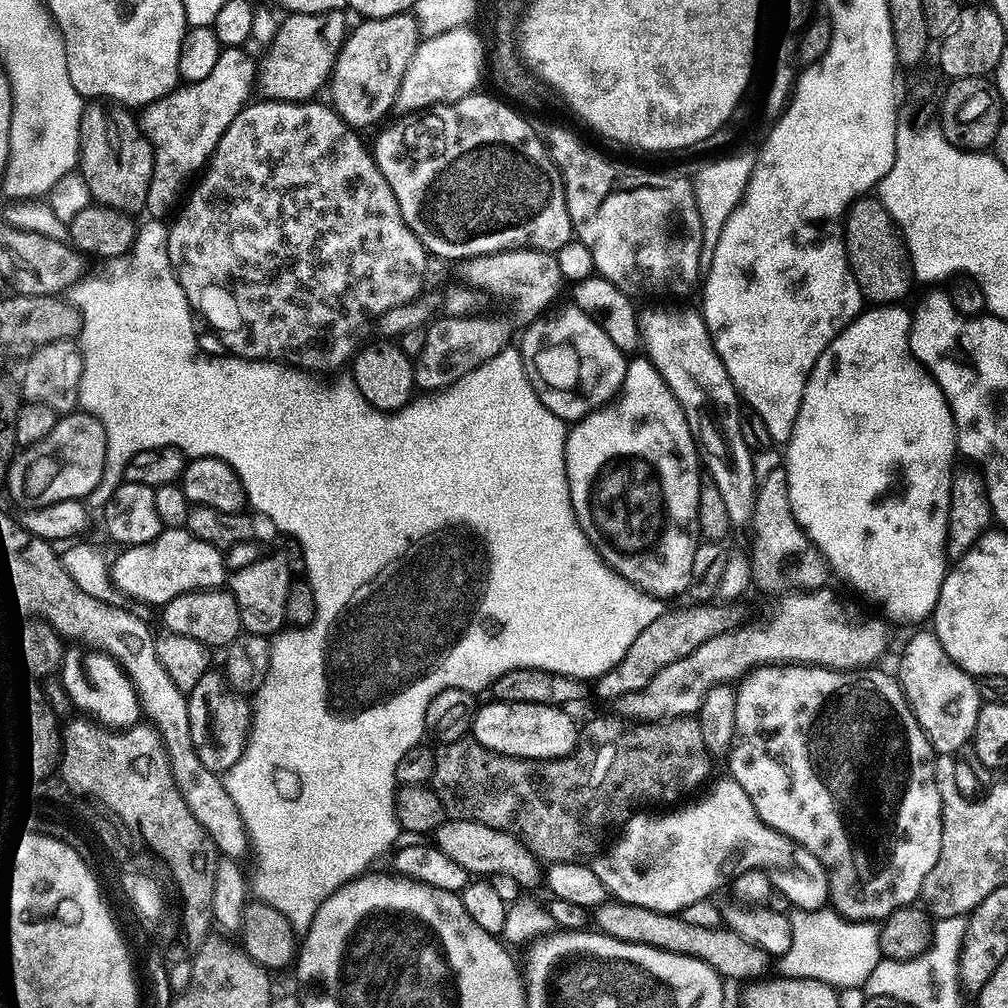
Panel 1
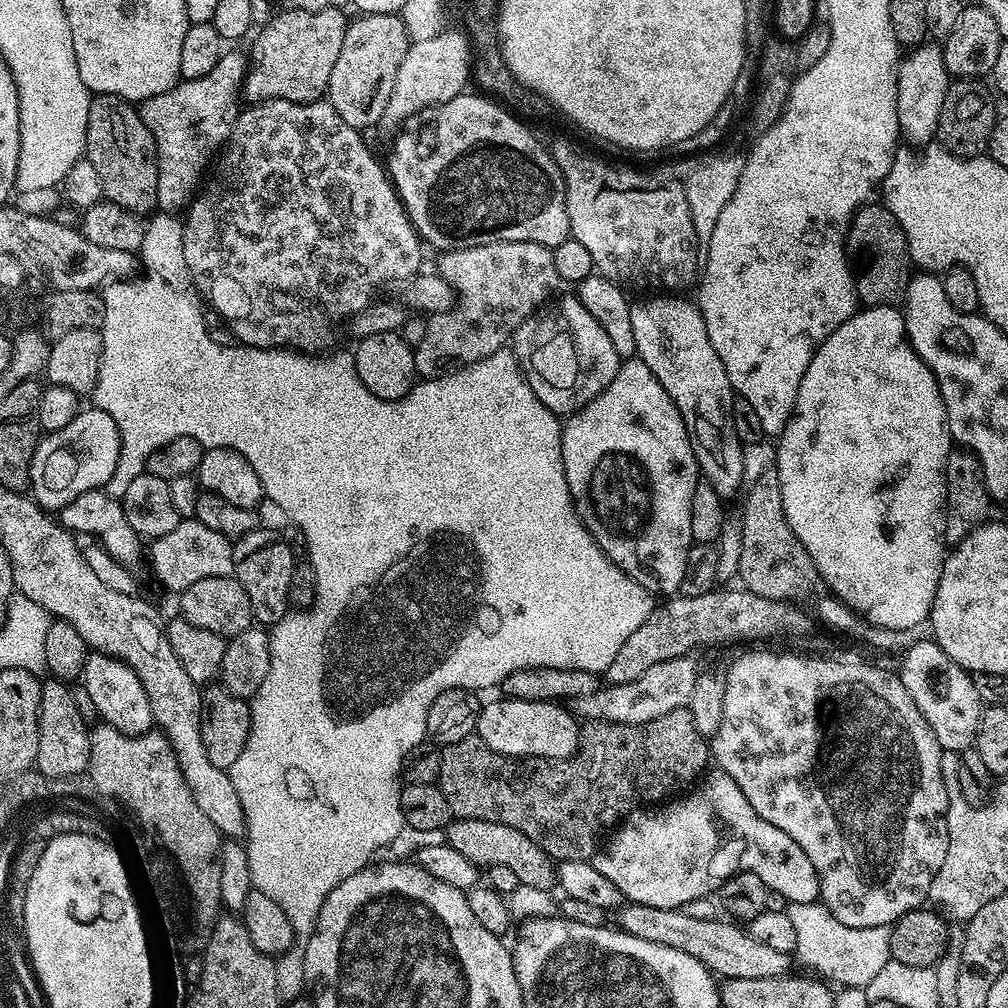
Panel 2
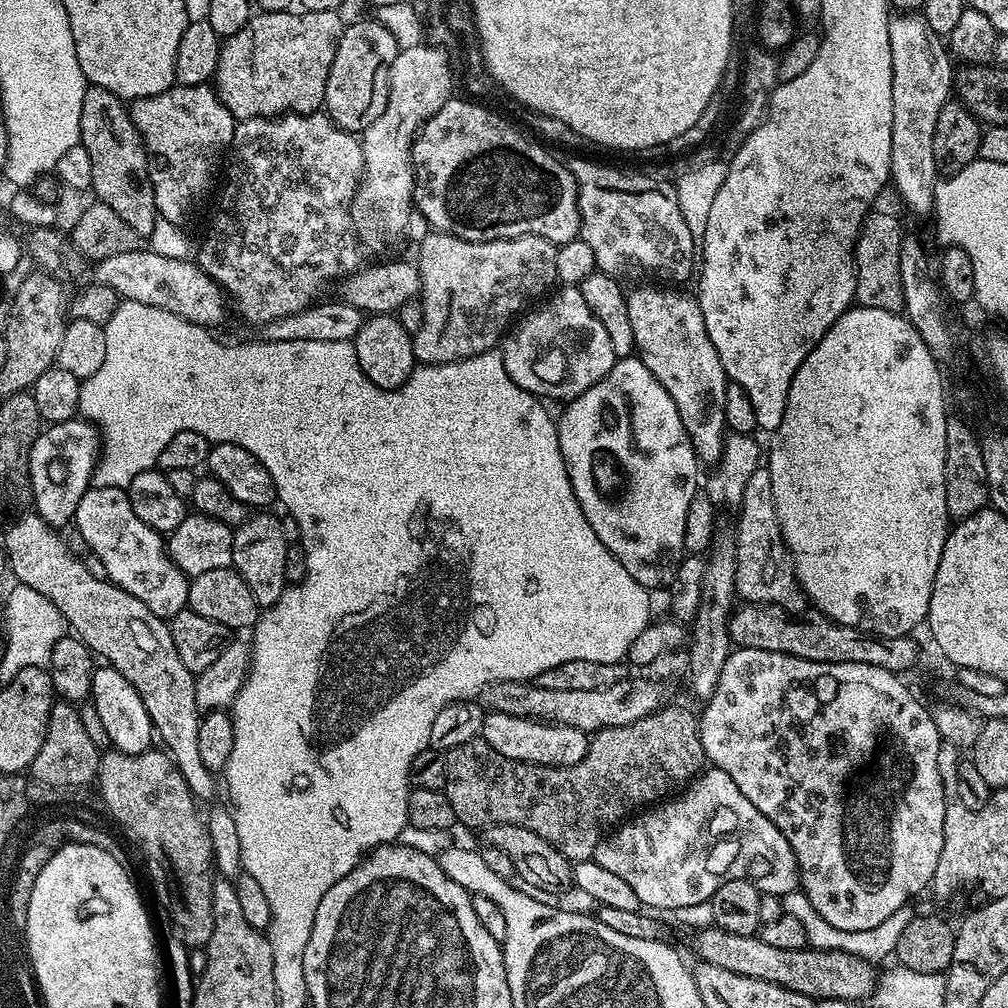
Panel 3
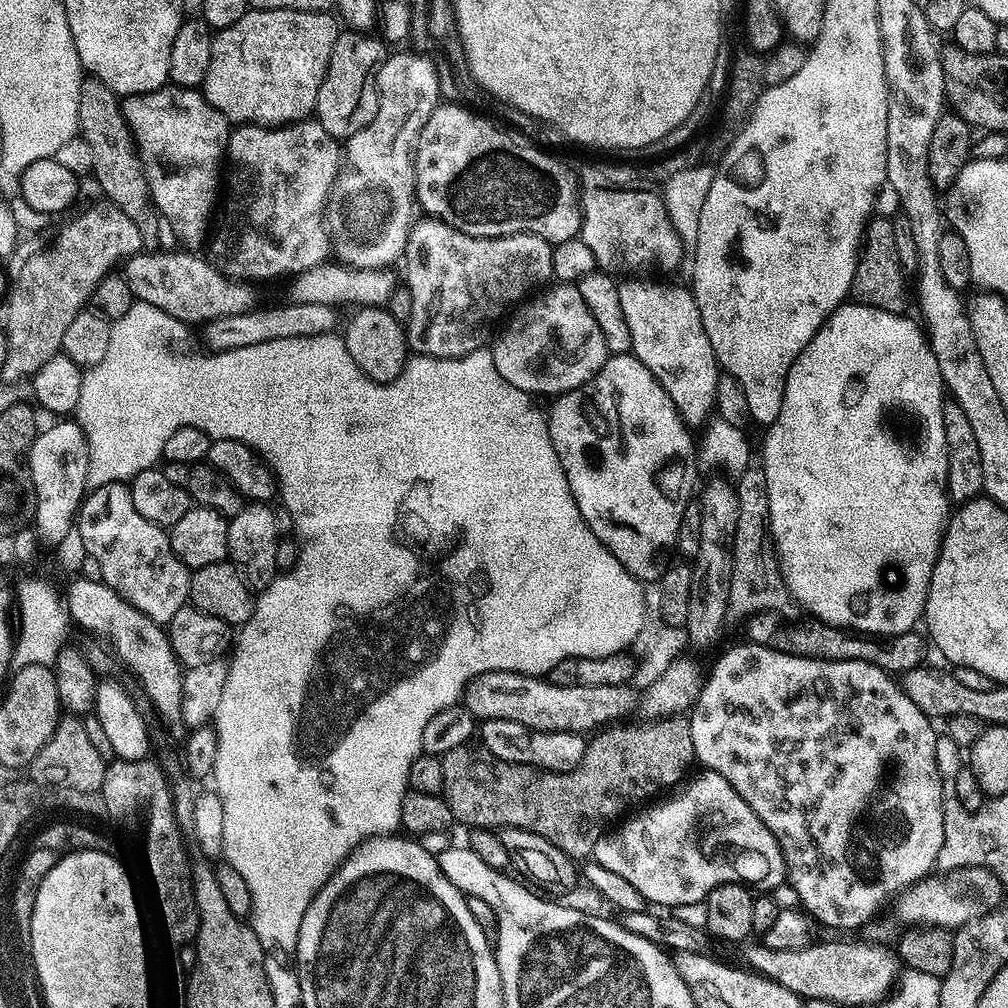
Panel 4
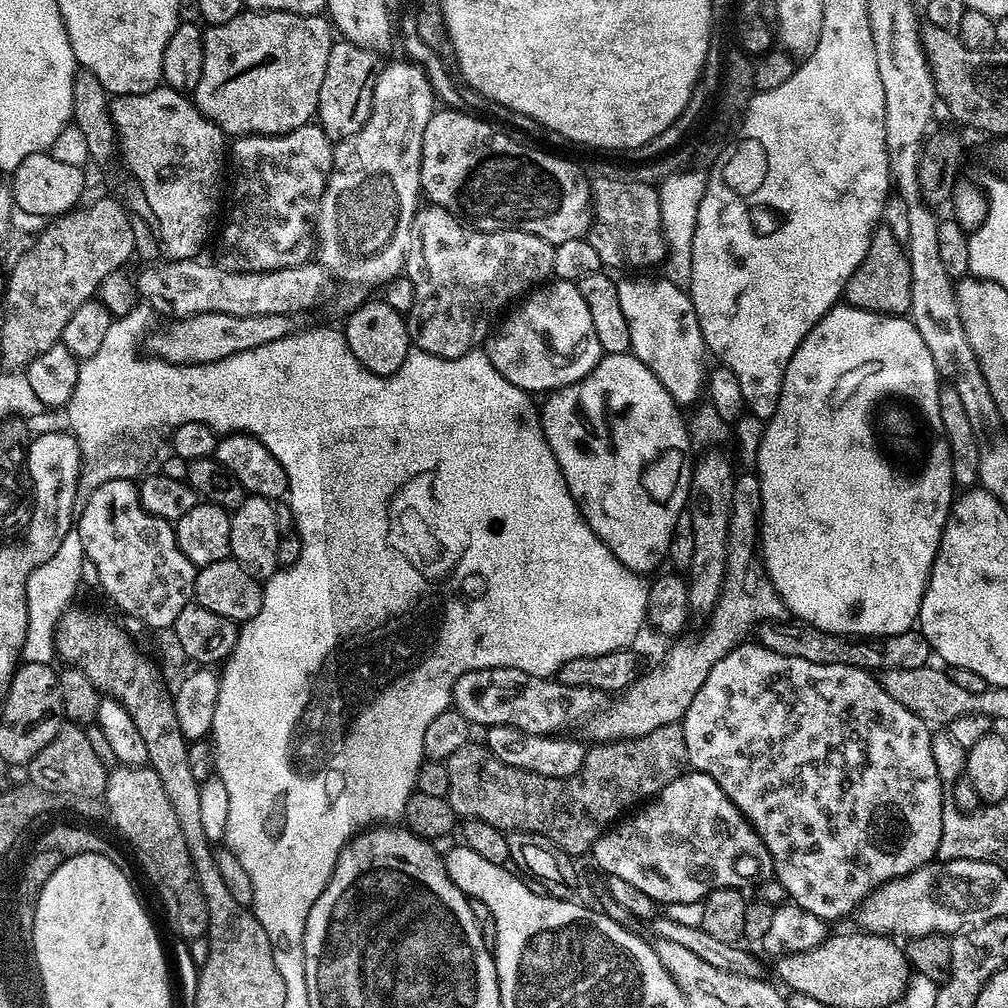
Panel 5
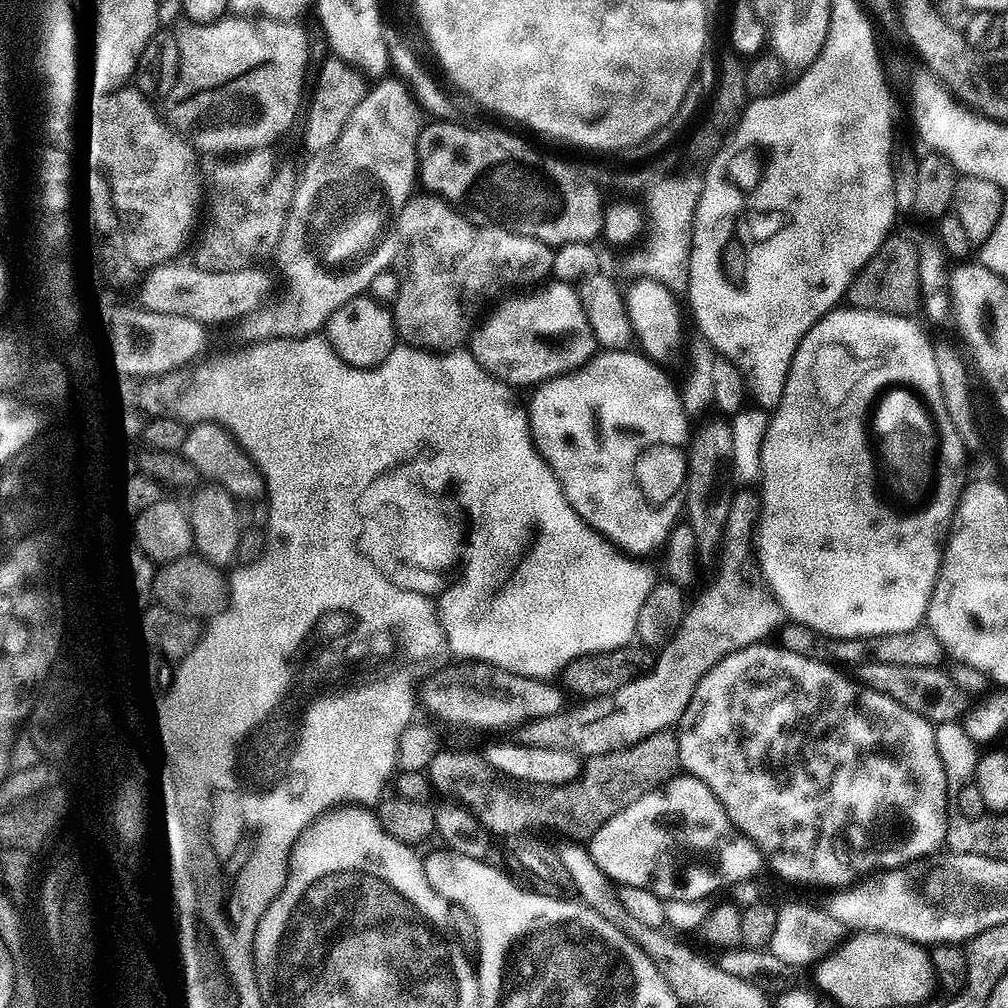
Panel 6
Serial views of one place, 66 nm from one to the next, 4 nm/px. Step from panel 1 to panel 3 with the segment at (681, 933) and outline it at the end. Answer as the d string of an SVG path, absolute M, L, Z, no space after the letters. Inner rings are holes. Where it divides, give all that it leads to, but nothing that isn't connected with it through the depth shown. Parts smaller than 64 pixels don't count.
M702 928L695 933L696 952L701 961L712 963L723 970L734 974L753 976L766 982L780 984L784 988L801 992L816 1000L822 998L838 998L859 1002L860 999L871 997L877 989L878 976L873 961L842 951L778 950L778 946L770 946L756 936L730 934L717 928Z

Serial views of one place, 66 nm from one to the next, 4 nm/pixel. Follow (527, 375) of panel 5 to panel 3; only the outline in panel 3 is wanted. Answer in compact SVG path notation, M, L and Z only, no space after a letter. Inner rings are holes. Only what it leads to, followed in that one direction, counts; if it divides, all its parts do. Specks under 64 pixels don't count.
M557 287L544 302L541 308L525 311L503 337L506 374L510 374L522 390L537 398L549 396L552 400L567 402L606 378L618 358L614 346L610 346L610 334L606 334L602 322L598 322L590 306L586 306L586 298L582 298L579 287Z

